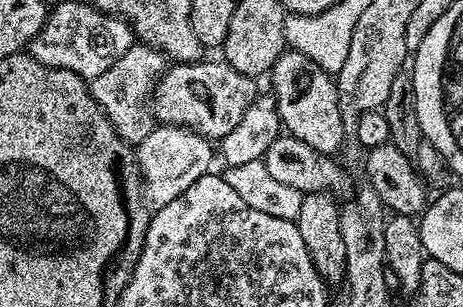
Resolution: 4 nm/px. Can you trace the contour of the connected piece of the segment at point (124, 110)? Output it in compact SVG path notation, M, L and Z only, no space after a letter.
M135 43L128 47L128 51L124 51L120 59L116 59L116 63L112 63L112 67L108 67L108 71L89 78L92 99L96 99L120 139L131 147L144 143L144 139L148 139L148 135L156 128L152 98L154 88L167 68L168 58L159 49Z

